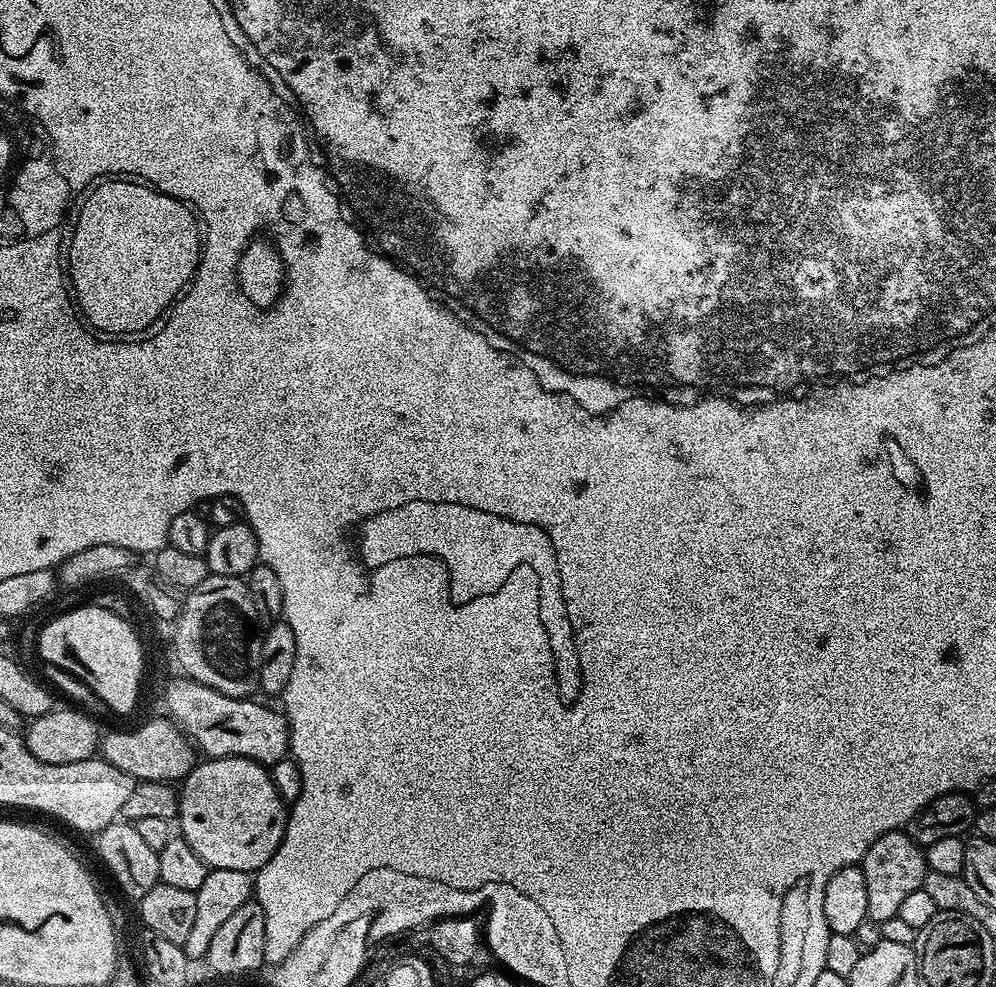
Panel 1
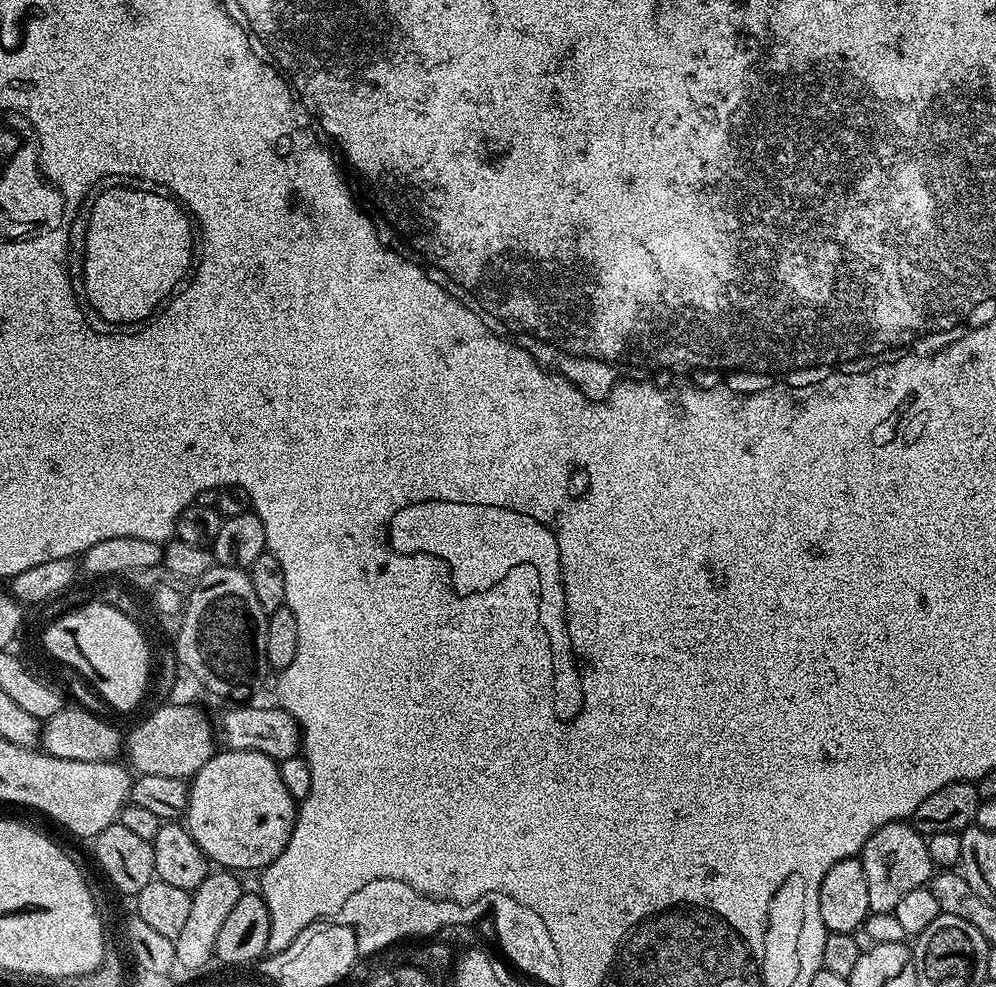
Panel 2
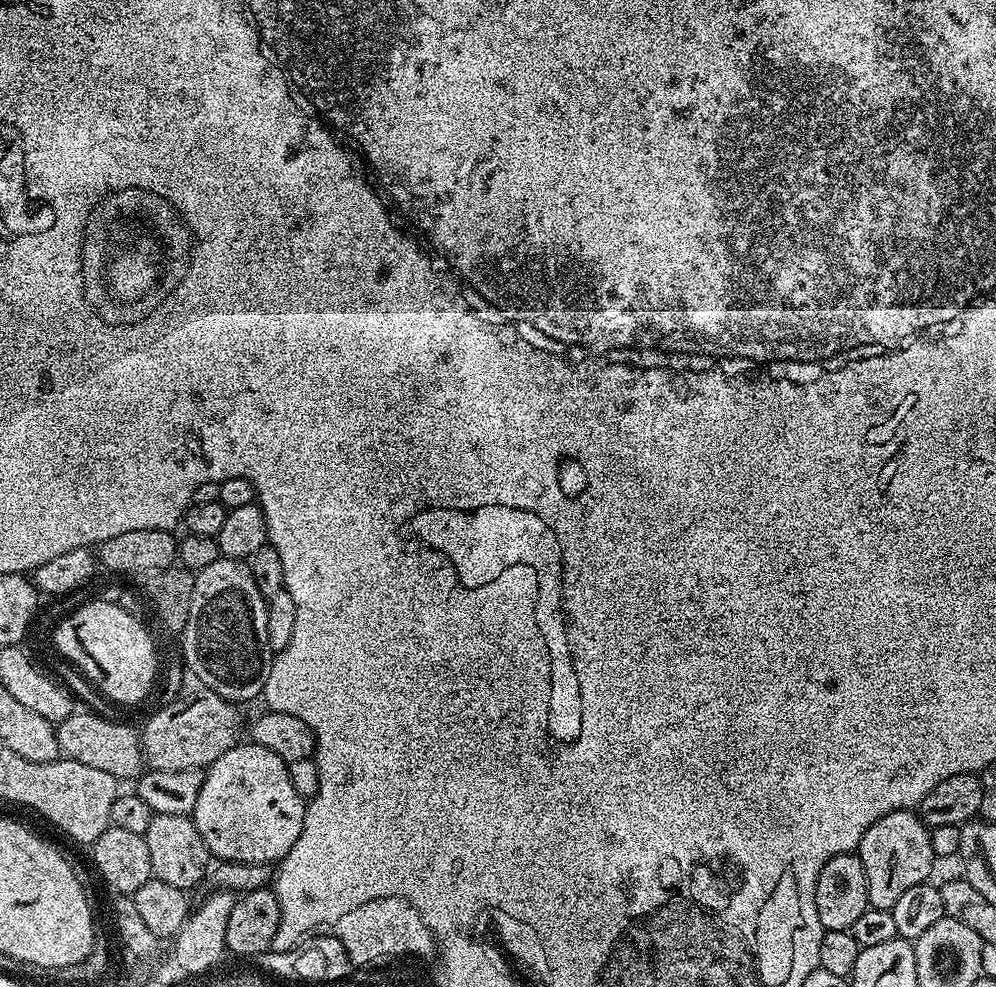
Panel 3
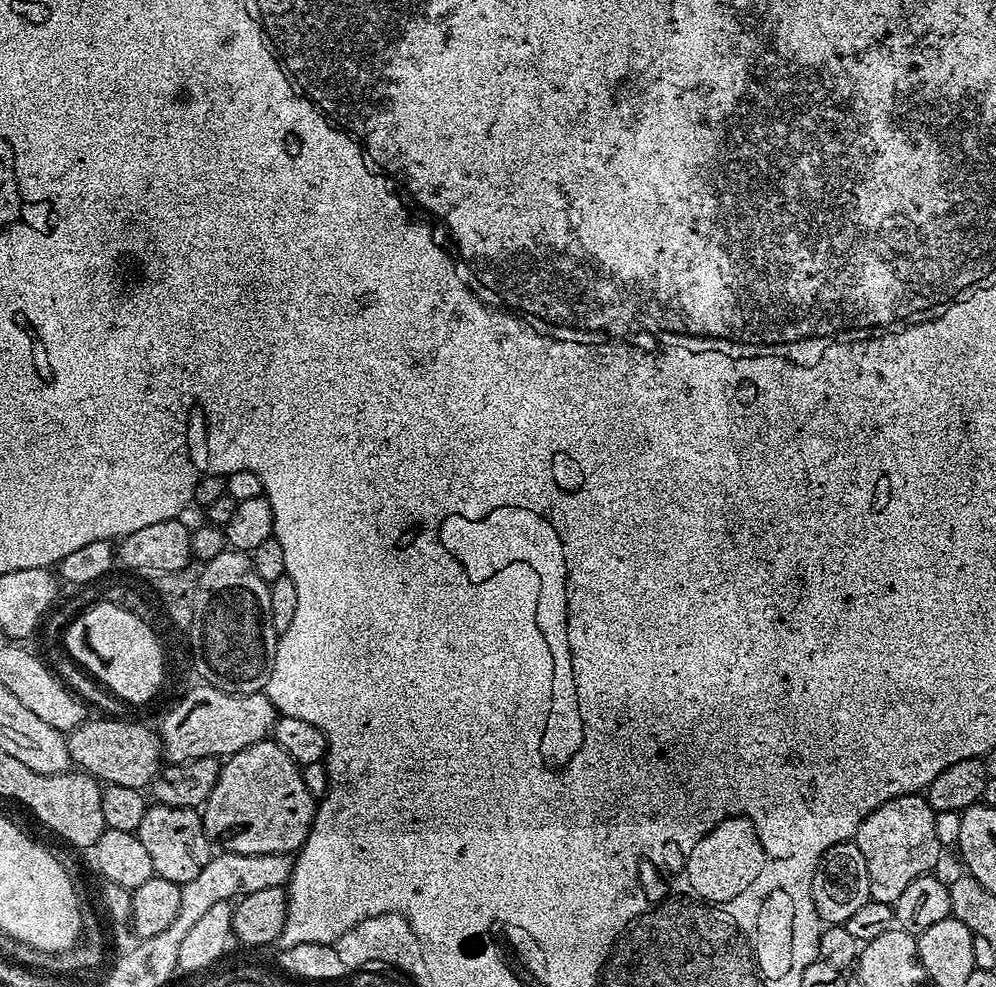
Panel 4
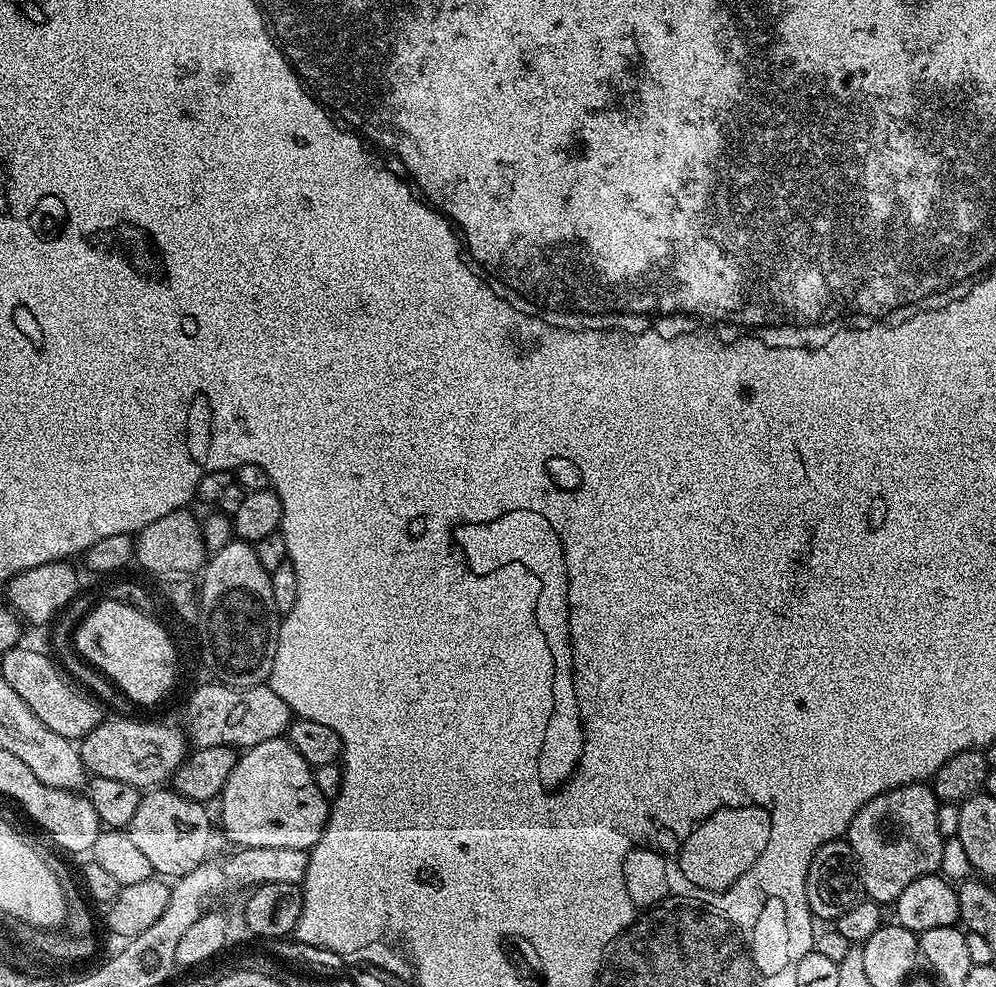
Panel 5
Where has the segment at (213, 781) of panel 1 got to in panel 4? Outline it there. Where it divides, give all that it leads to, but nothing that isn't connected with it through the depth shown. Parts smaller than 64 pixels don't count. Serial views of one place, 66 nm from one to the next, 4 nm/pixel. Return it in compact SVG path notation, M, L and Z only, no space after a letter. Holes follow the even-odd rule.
M260 740L257 744L246 746L223 761L218 782L210 798L202 806L204 829L208 831L209 841L215 842L225 852L234 854L278 854L295 853L304 845L308 831L312 829L312 819L316 817L317 797L306 790L306 782L301 765L282 750L275 740Z

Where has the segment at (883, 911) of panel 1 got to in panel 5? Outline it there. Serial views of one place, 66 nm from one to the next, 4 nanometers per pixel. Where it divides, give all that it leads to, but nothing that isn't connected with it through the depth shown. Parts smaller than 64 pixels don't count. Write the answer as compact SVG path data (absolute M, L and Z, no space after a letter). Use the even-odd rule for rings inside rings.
M917 782L878 794L854 814L846 839L860 864L867 899L881 906L895 905L898 894L902 894L914 878L941 871L945 837L938 830L939 809L935 791L927 783Z

